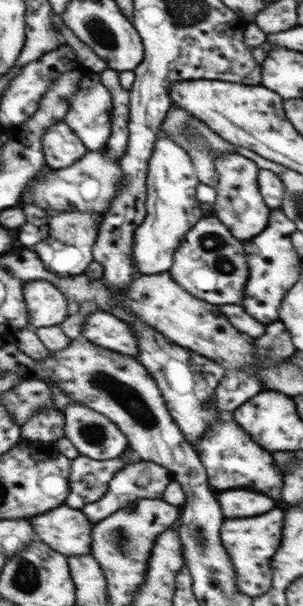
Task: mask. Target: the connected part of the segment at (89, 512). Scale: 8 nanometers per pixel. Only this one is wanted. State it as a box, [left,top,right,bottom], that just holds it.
[81,460,172,523]

